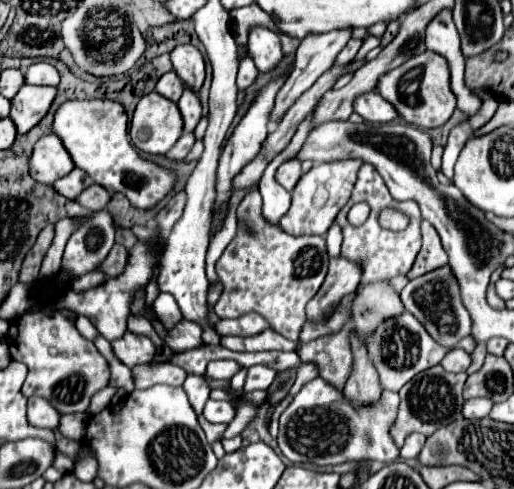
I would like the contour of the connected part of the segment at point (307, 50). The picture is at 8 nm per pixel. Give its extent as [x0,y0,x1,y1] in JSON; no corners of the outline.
[272,28,354,122]

